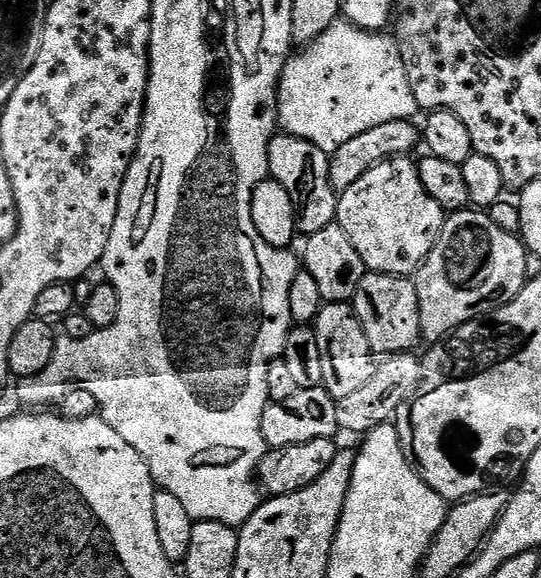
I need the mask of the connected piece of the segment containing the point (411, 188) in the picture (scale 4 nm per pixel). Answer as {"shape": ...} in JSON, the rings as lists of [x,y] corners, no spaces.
{"shape":[[[406,155],[374,164],[339,196],[337,222],[349,234],[368,272],[405,277],[418,273],[437,242],[444,219],[443,208],[421,182],[416,161]]]}

